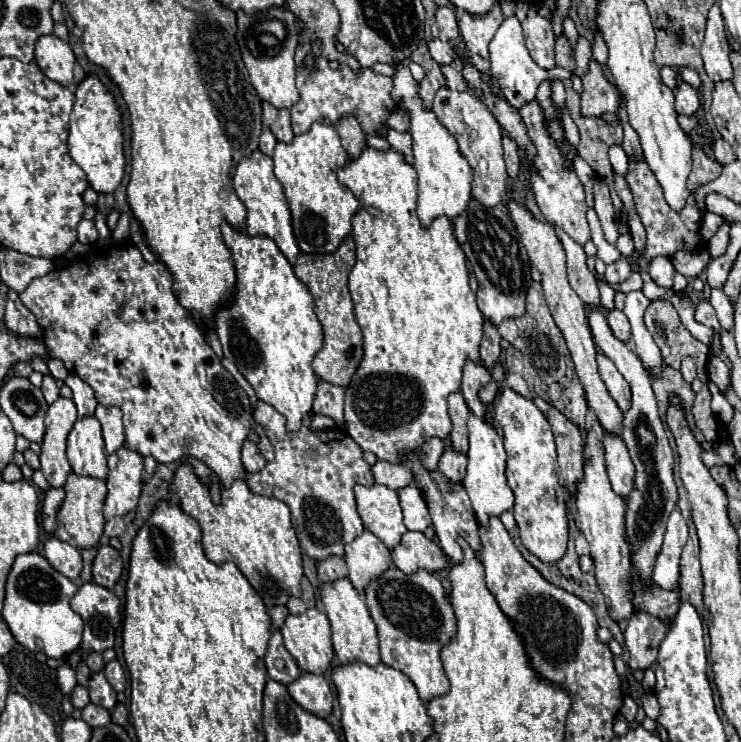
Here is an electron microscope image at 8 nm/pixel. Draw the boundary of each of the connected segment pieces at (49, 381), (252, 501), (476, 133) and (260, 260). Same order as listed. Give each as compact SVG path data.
M45 376L45 378L43 378L41 390L43 390L43 396L45 396L47 404L53 404L53 402L59 398L59 388L57 388L53 376Z
M181 466L175 472L171 486L179 494L179 506L199 522L203 550L211 562L233 562L267 608L287 604L291 596L301 596L301 548L291 524L291 512L281 500L257 496L245 482L237 480L231 488L223 488L221 506L215 506L209 498L207 484L203 484L189 466Z
M441 88L433 100L433 112L437 120L449 130L449 134L457 140L461 156L473 168L473 190L471 196L487 208L493 208L505 202L507 192L507 172L503 160L503 146L501 146L501 126L487 110L487 106L469 92L453 92L449 88Z
M227 222L221 224L223 242L231 250L231 258L237 272L237 294L235 300L217 312L213 326L223 346L223 354L231 360L245 380L253 386L257 398L271 404L279 414L287 418L287 430L295 432L301 428L303 418L313 412L313 400L317 394L317 376L313 372L313 358L323 348L323 330L315 316L313 296L303 282L297 280L291 264L281 254L277 244L265 236L247 236L241 230L233 230Z

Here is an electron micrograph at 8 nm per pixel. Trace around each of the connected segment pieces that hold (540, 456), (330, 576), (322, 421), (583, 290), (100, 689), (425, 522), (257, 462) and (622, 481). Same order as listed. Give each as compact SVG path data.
M503 388L495 404L495 420L503 428L507 450L507 482L515 494L515 520L523 546L541 562L555 564L567 552L567 506L565 488L559 484L557 452L547 418L533 404L511 388Z
M329 556L327 560L323 560L323 562L317 564L317 574L319 574L321 584L335 582L339 578L347 578L347 564L345 564L343 558Z
M319 414L313 415L311 422L311 430L313 432L321 430L331 430L332 426L333 428L336 428L336 424L331 418Z
M553 226L553 228L565 250L565 256L567 256L567 276L569 276L571 288L579 294L579 298L585 304L597 306L599 304L599 288L597 288L597 282L595 282L591 270L585 264L587 256L583 252L583 246L575 244L575 240L571 240L569 234L561 226Z
M97 672L91 676L89 680L89 698L93 704L97 706L103 706L105 710L113 712L115 704L117 704L117 696L115 696L115 690L107 684L103 672Z
M415 484L399 490L399 500L401 500L401 508L403 508L405 526L409 530L423 532L425 528L431 526L431 516L429 516L427 504L421 496L421 490Z
M249 440L243 444L241 460L243 460L243 464L245 464L245 470L247 470L247 472L259 472L259 470L267 464L267 460L261 456L259 448L257 448L253 442L249 442Z
M607 434L603 448L605 448L605 466L613 490L621 498L629 498L629 494L635 488L635 468L631 464L627 446L623 444L621 436Z

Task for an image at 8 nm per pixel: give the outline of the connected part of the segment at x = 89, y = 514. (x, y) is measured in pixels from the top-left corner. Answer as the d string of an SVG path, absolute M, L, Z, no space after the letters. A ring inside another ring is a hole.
M69 474L67 484L65 484L65 502L57 514L57 530L55 536L75 548L93 548L101 534L103 534L103 502L107 496L107 486L103 480L97 478L87 478L87 476L77 476L77 474Z

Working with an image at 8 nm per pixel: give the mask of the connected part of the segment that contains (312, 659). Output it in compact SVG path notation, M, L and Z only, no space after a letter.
M309 608L299 616L287 616L283 628L283 642L287 652L293 656L301 672L311 672L323 676L331 668L333 644L327 616Z

